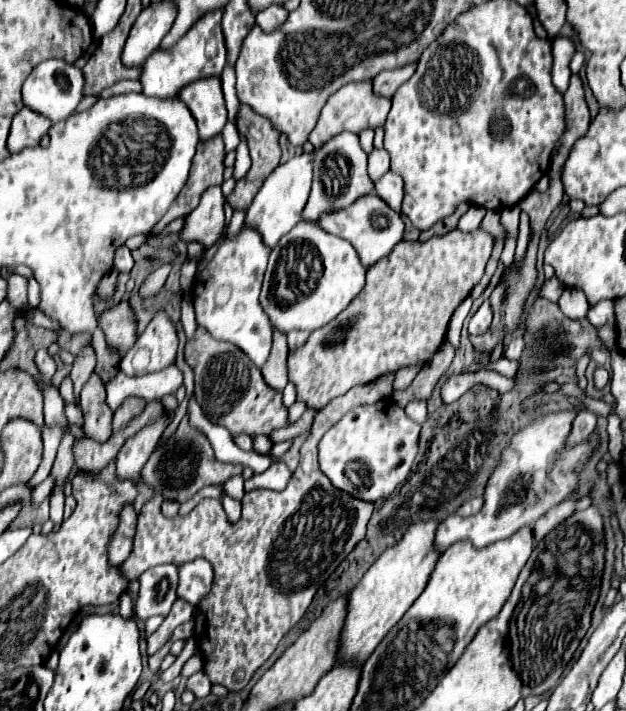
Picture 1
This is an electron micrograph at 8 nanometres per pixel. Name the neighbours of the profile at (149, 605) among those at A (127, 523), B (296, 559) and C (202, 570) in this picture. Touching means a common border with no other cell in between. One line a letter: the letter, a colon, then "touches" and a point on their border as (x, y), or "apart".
A: apart
B: touches (158, 565)
C: touches (177, 582)

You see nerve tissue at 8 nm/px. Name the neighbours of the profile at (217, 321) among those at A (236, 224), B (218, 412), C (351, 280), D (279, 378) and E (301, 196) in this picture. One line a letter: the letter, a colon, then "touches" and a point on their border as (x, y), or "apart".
A: touches (237, 234)
B: touches (231, 343)
C: touches (260, 291)
D: touches (270, 349)
E: touches (260, 234)

